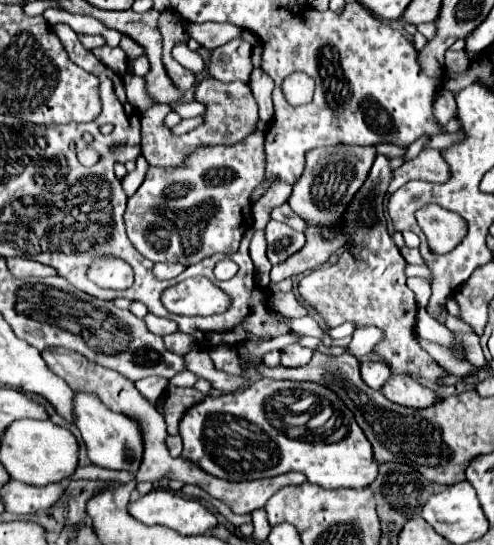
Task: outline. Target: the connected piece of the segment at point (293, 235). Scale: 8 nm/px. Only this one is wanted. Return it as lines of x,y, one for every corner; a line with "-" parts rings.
269,221
267,223
267,257
273,265
285,261
293,253
297,253
305,245
305,235
301,231
291,229
285,223

